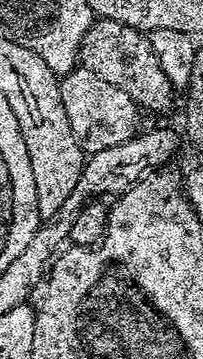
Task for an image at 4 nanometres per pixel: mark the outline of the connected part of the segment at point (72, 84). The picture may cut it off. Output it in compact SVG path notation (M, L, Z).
M76 67L72 73L62 74L59 86L61 103L65 103L65 115L69 115L69 127L73 127L73 135L84 154L90 155L125 143L140 128L139 106L120 87L113 87L93 71Z

